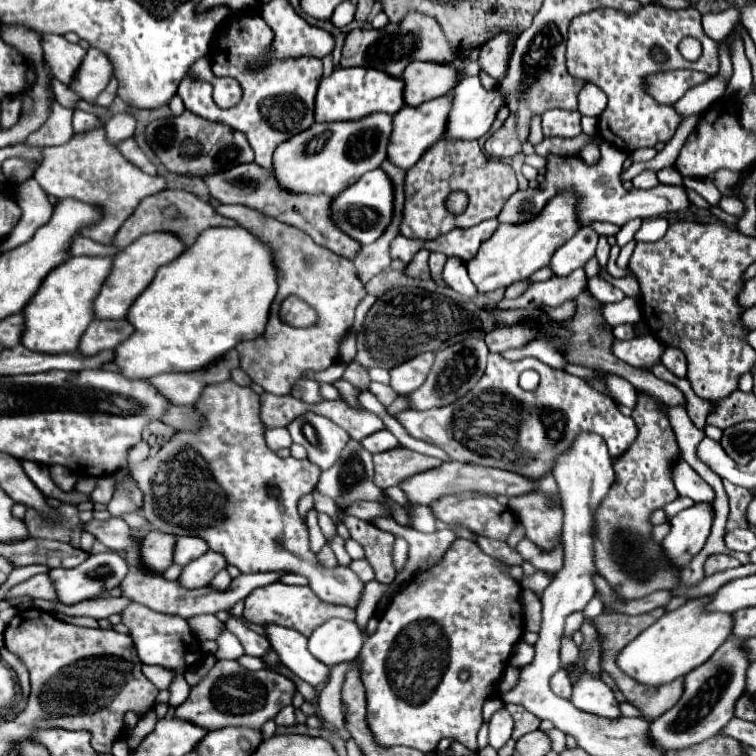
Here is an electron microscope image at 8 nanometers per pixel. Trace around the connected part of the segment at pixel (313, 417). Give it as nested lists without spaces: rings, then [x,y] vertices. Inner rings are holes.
[[[304,413],[288,425],[292,441],[306,447],[308,459],[322,471],[332,467],[348,441],[348,433],[318,413]]]

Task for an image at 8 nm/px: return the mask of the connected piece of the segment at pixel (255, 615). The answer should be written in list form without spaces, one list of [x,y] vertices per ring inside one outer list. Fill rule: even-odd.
[[[276,581],[274,585],[264,585],[262,589],[254,589],[254,593],[250,593],[246,597],[244,617],[246,617],[246,621],[256,623],[256,625],[282,625],[282,627],[300,631],[304,637],[310,637],[316,627],[320,627],[322,623],[326,623],[332,617],[354,621],[356,611],[346,609],[346,605],[342,607],[342,605],[324,603],[306,585],[304,587],[302,585],[284,585],[284,583]]]

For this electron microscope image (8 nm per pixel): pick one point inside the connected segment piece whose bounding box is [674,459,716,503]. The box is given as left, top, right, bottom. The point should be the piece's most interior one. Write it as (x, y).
(687, 481)

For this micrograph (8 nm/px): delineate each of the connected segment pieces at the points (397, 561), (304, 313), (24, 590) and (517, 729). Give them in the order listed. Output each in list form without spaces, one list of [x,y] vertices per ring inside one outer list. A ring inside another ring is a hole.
[[[396,539],[396,543],[394,543],[394,567],[396,567],[396,573],[400,573],[404,569],[406,559],[408,559],[408,543],[404,539]]]
[[[302,301],[302,305],[282,305],[280,317],[282,317],[282,321],[286,321],[292,327],[310,327],[310,325],[318,323],[318,315],[304,301]]]
[[[34,575],[28,581],[12,587],[10,593],[6,595],[6,599],[22,597],[22,595],[28,595],[30,599],[50,599],[50,601],[56,599],[56,593],[54,593],[54,587],[52,587],[52,581],[48,579],[48,575]]]
[[[506,703],[504,707],[508,709],[508,713],[512,715],[512,719],[514,719],[514,723],[516,723],[516,725],[514,725],[512,739],[520,739],[522,735],[526,735],[526,733],[530,733],[530,731],[539,729],[541,720],[539,720],[537,717],[534,717],[530,711],[522,709],[522,705]]]

